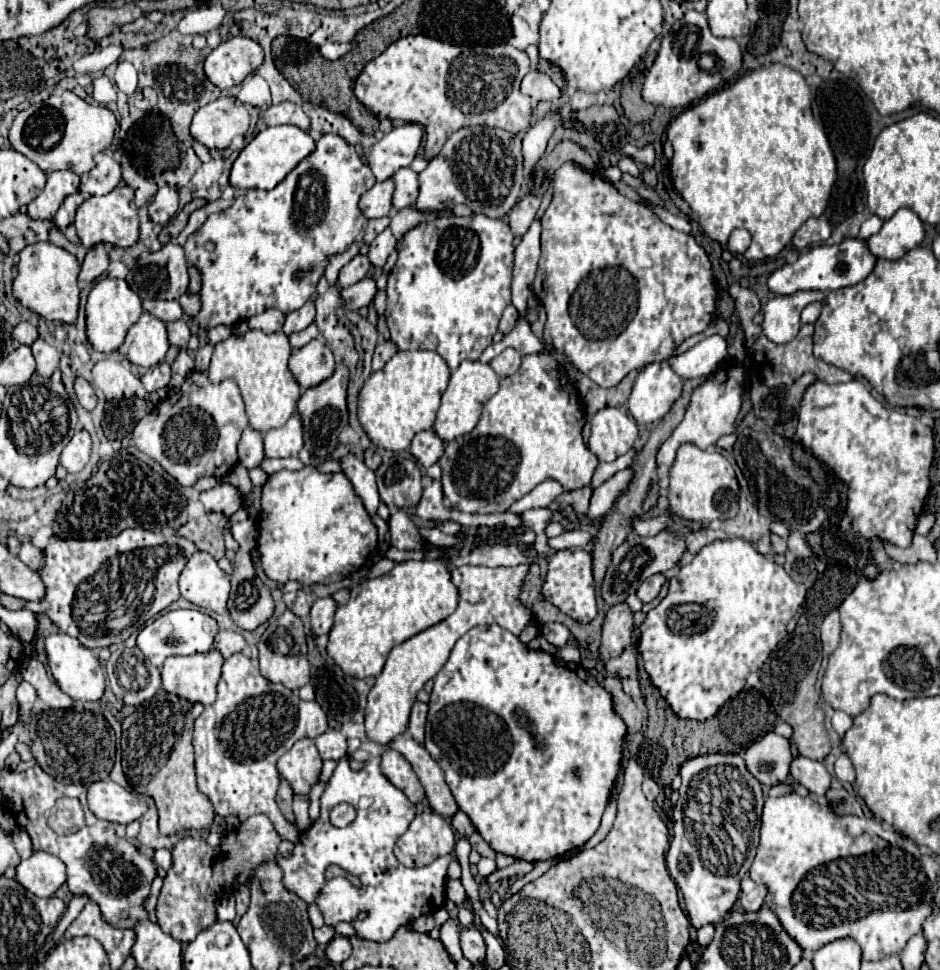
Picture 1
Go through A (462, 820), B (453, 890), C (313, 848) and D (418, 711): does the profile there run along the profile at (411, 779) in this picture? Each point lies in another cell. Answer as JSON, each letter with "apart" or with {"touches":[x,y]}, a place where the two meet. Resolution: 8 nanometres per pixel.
{"A":"apart","B":"apart","C":{"touches":[392,783]},"D":"apart"}

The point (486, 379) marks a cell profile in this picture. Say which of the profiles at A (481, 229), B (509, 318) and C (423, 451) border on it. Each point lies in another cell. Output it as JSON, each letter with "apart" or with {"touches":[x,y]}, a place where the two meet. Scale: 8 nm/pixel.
{"A":{"touches":[462,362]},"B":"apart","C":{"touches":[438,435]}}

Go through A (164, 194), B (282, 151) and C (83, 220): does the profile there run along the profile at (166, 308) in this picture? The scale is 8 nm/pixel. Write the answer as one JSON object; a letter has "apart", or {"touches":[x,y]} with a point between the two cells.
{"A":"apart","B":"apart","C":"apart"}

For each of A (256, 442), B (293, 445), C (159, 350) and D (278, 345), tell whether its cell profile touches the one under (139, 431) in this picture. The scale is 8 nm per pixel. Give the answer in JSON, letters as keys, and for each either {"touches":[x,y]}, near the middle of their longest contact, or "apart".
{"A":{"touches":[238,443]},"B":"apart","C":"apart","D":{"touches":[238,389]}}

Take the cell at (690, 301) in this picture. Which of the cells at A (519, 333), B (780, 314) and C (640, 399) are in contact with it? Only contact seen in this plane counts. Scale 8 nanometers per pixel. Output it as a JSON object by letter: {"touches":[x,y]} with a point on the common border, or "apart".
{"A":{"touches":[545,344]},"B":"apart","C":{"touches":[650,363]}}

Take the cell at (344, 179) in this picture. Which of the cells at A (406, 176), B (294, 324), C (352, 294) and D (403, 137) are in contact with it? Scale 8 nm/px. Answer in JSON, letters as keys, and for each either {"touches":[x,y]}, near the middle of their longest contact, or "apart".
{"A":"apart","B":{"touches":[299,307]},"C":"apart","D":{"touches":[370,169]}}

